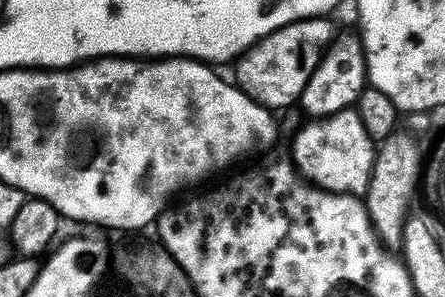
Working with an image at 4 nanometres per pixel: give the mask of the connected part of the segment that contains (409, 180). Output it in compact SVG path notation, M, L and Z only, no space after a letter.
M395 135L381 146L376 157L374 174L370 180L370 190L366 192L364 204L370 212L370 221L374 224L376 235L391 253L398 255L406 247L406 223L412 216L410 204L414 201L414 192L419 192L424 177L422 153L403 135Z

